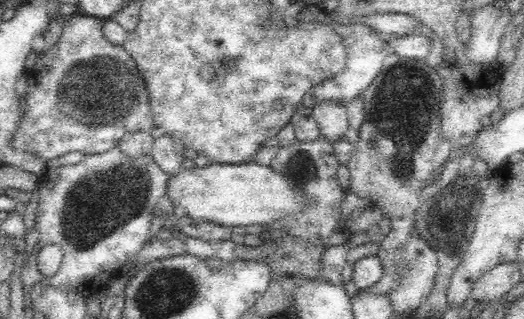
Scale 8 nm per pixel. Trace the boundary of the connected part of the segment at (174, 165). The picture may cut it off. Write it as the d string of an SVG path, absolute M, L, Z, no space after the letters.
M161 136L155 140L153 150L151 150L151 158L155 160L155 164L167 174L173 176L179 168L183 168L185 162L185 144L181 140L175 140L171 136Z

